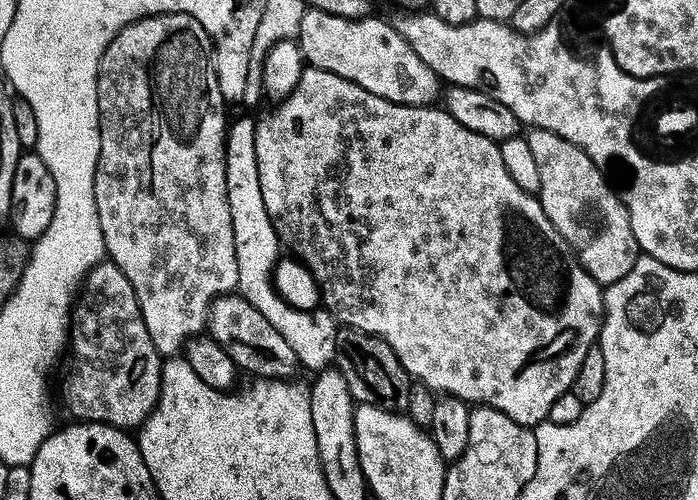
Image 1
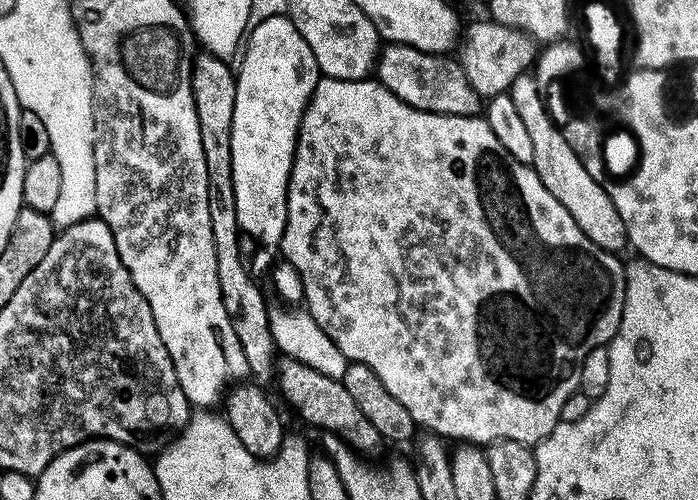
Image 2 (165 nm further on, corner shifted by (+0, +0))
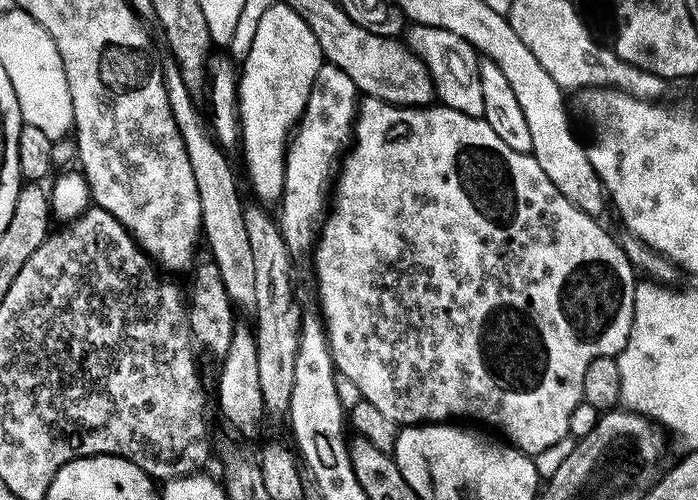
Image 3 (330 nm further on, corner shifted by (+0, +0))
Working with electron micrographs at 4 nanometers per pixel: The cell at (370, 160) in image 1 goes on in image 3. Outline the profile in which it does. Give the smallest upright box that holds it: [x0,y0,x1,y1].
[311,96,638,454]

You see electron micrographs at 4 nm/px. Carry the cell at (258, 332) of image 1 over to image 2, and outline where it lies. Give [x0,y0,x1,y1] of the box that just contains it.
[274,358,382,454]

